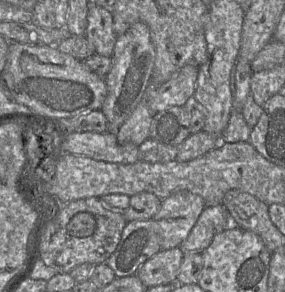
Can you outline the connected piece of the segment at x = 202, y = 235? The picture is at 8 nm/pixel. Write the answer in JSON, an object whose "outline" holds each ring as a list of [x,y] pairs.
{"outline":[[[222,203],[207,205],[179,247],[184,253],[202,252],[210,245],[215,235],[229,225],[229,213]]]}

